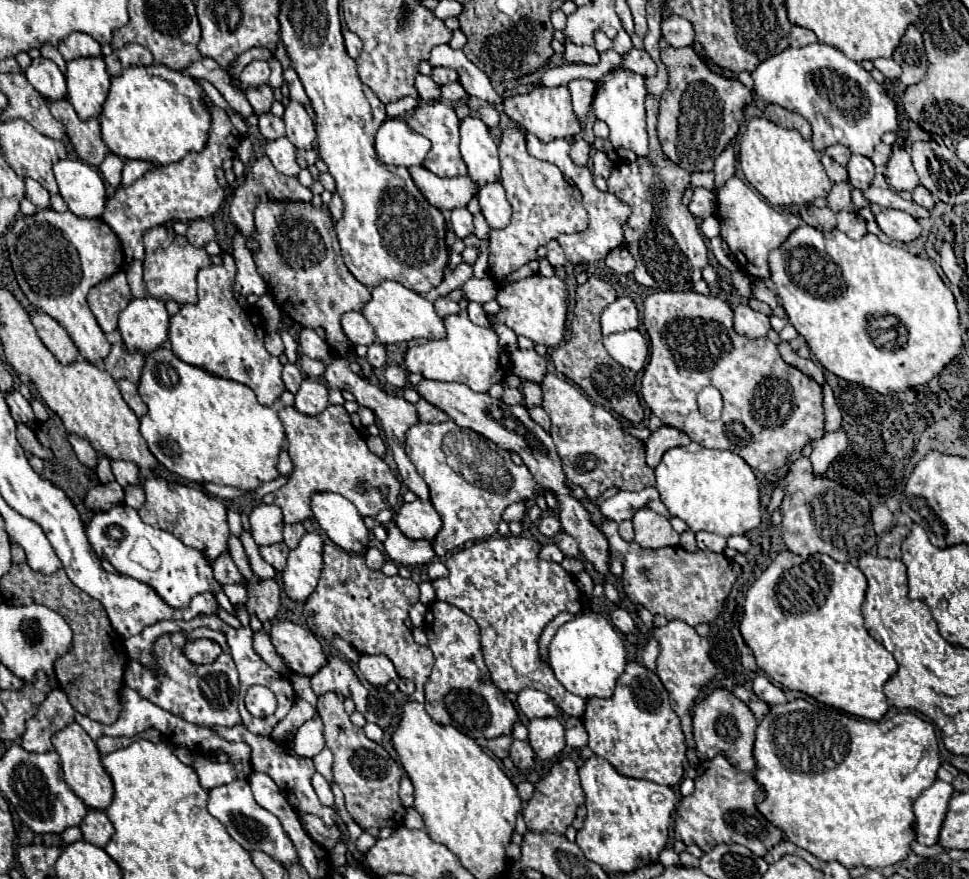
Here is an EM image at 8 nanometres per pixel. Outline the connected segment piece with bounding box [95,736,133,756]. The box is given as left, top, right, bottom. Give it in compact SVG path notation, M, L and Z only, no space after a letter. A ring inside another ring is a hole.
M103 736L103 738L99 738L95 744L97 744L99 752L105 756L105 754L111 754L111 752L115 752L115 750L119 750L119 748L129 746L131 742L133 742L131 738L109 738L109 736Z

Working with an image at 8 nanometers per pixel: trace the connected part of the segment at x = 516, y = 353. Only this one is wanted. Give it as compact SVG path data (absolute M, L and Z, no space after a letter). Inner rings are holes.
M513 350L511 352L511 366L513 374L519 376L521 380L531 380L531 382L541 382L543 376L547 374L547 360L541 358L535 350Z

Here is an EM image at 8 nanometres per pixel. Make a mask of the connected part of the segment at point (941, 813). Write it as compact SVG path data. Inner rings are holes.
M937 780L931 788L923 790L921 796L915 800L913 814L915 814L915 834L919 844L933 846L937 842L951 794L953 786L949 782Z

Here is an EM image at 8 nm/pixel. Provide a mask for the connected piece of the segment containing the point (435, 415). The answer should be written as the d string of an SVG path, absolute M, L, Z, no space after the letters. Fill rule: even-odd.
M421 398L415 404L415 408L417 408L417 414L419 414L419 420L423 420L423 422L445 422L445 420L449 420L449 416L443 410L433 406L425 398Z

